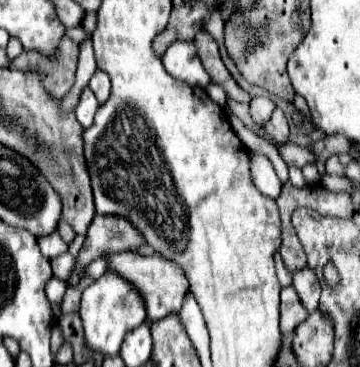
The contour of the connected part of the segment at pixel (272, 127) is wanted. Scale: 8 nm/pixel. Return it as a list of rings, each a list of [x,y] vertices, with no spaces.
[[[277,108],[273,112],[273,118],[265,124],[265,130],[277,140],[277,144],[287,144],[287,140],[289,140],[289,122],[287,122],[285,114],[281,112],[281,108]]]

